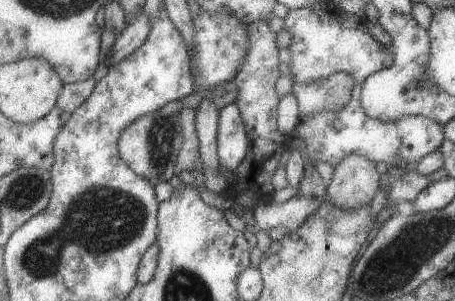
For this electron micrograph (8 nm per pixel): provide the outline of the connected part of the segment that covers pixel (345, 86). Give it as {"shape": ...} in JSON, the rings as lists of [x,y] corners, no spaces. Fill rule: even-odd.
{"shape":[[[335,72],[309,83],[292,86],[299,117],[305,118],[317,112],[339,111],[349,101],[354,81],[348,73]]]}

